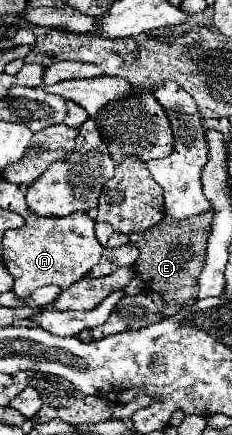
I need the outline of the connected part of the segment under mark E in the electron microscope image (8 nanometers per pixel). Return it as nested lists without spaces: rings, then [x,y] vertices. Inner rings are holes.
[[[213,209],[195,217],[187,217],[183,221],[175,221],[171,217],[163,217],[159,225],[147,229],[147,233],[133,233],[131,245],[137,245],[139,259],[135,261],[135,271],[141,275],[147,289],[155,289],[161,293],[165,301],[163,317],[175,315],[179,309],[193,305],[197,301],[197,279],[203,271],[207,257],[207,237],[211,231]]]

